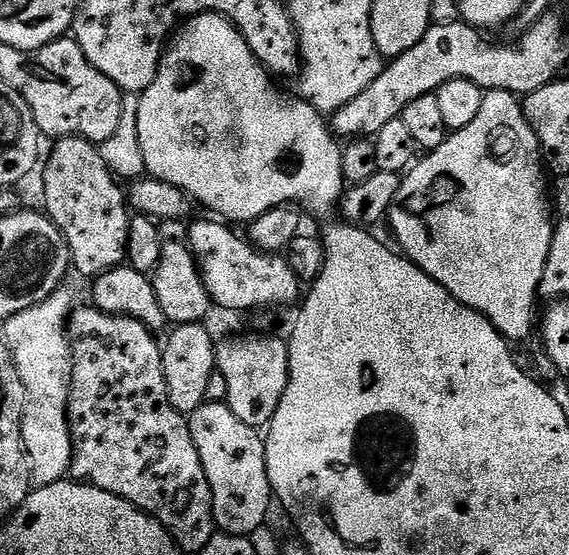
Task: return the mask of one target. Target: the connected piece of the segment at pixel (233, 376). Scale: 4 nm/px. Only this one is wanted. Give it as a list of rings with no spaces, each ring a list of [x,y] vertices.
[[[233,336],[216,345],[216,369],[225,376],[226,403],[235,416],[250,427],[266,427],[279,407],[288,386],[288,348],[284,339],[275,336]]]

